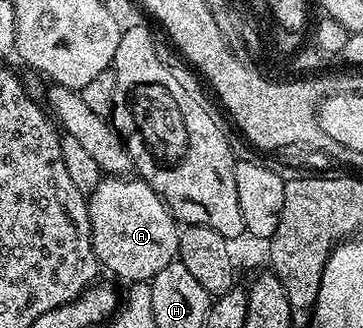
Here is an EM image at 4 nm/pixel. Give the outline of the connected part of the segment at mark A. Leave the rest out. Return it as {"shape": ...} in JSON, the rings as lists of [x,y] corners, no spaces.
{"shape":[[[104,176],[101,177],[98,188],[87,195],[88,199],[88,216],[90,218],[90,232],[92,233],[92,247],[94,248],[94,256],[100,261],[101,267],[105,271],[109,270],[112,274],[117,274],[120,278],[125,278],[125,283],[134,282],[151,283],[154,276],[158,276],[158,272],[162,272],[162,268],[166,268],[166,264],[177,261],[180,252],[180,232],[181,227],[178,225],[176,218],[169,212],[168,206],[158,196],[158,192],[154,192],[154,188],[150,188],[150,184],[146,184],[143,178],[139,176]]]}

